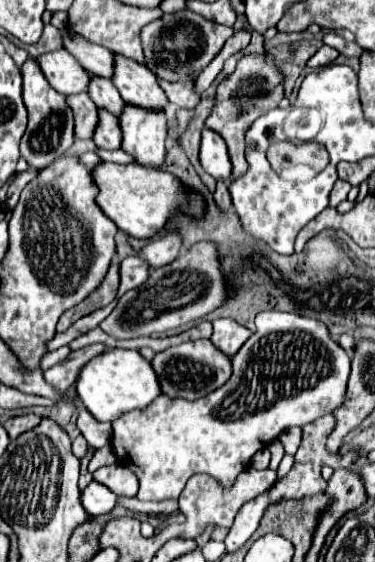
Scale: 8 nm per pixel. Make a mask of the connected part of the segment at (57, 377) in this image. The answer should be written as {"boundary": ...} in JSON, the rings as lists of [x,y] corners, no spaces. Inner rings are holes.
{"boundary":[[[96,343],[96,345],[88,345],[84,349],[78,349],[78,351],[72,351],[64,361],[60,361],[58,365],[50,367],[48,371],[44,371],[44,379],[46,383],[54,385],[54,389],[58,391],[66,391],[78,377],[78,373],[82,371],[82,367],[94,359],[96,355],[100,355],[106,347]]]}

